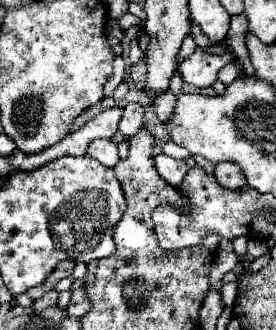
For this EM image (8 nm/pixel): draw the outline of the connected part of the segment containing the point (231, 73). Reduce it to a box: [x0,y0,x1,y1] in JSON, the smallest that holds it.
[219,62,239,84]

